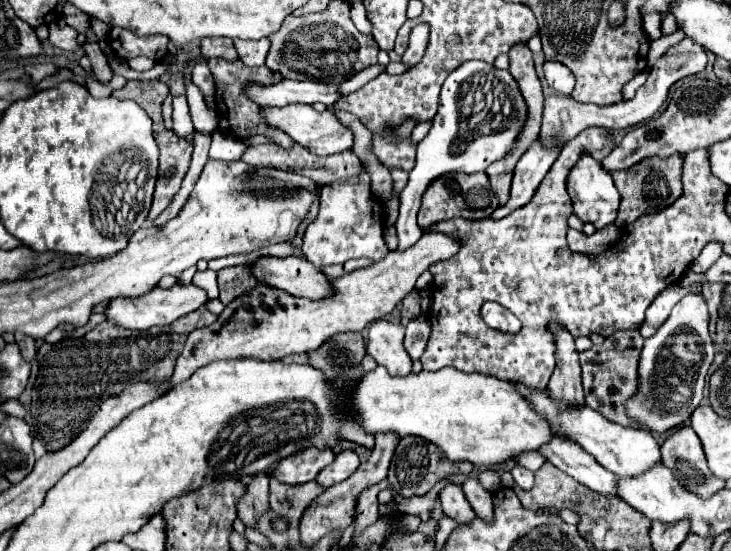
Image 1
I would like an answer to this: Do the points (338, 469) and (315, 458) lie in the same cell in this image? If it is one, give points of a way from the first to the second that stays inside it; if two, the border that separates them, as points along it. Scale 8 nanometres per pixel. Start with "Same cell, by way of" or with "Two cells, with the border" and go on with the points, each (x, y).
Two cells, with the border (315, 482), (319, 472), (322, 472), (323, 468), (331, 464), (336, 455)

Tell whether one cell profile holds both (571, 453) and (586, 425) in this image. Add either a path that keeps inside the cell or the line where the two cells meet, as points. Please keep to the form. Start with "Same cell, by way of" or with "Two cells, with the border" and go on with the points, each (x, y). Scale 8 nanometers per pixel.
Two cells, with the border (561, 436), (568, 437), (573, 442), (580, 444), (581, 448), (591, 454), (601, 466), (604, 466), (618, 477)

